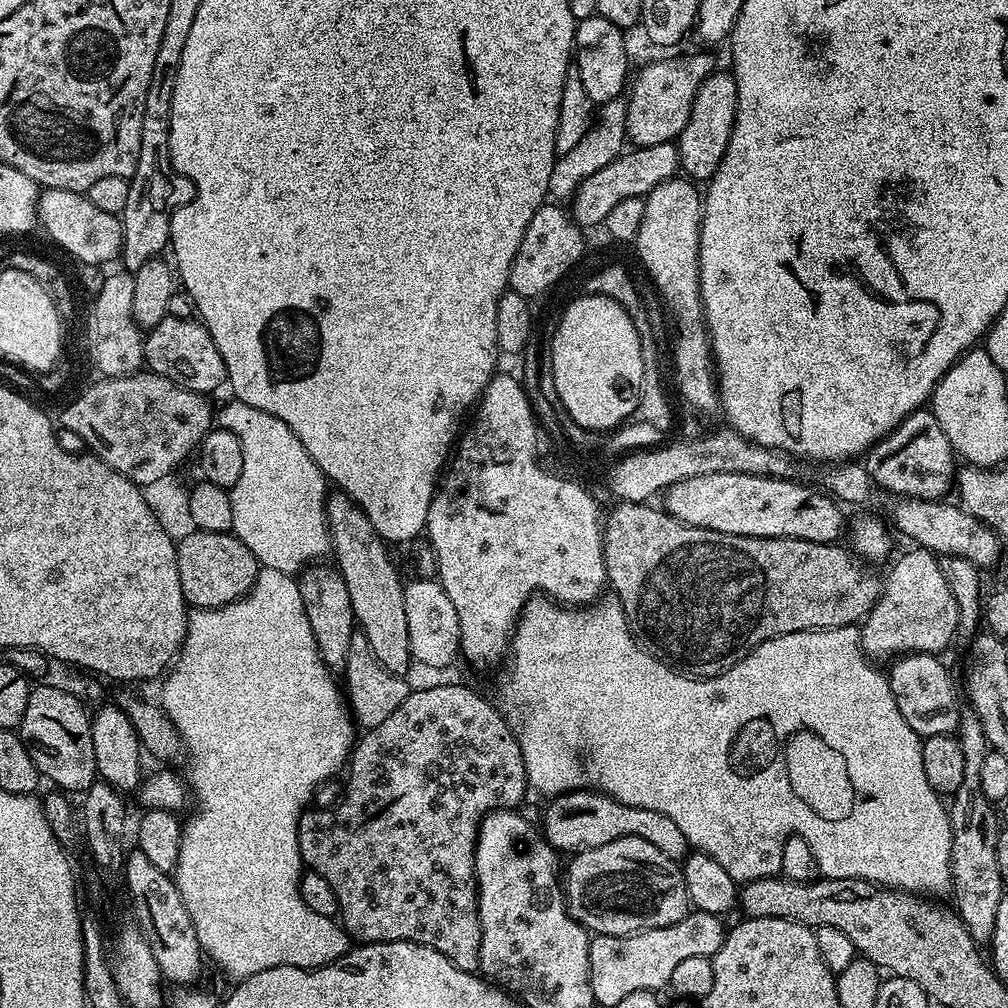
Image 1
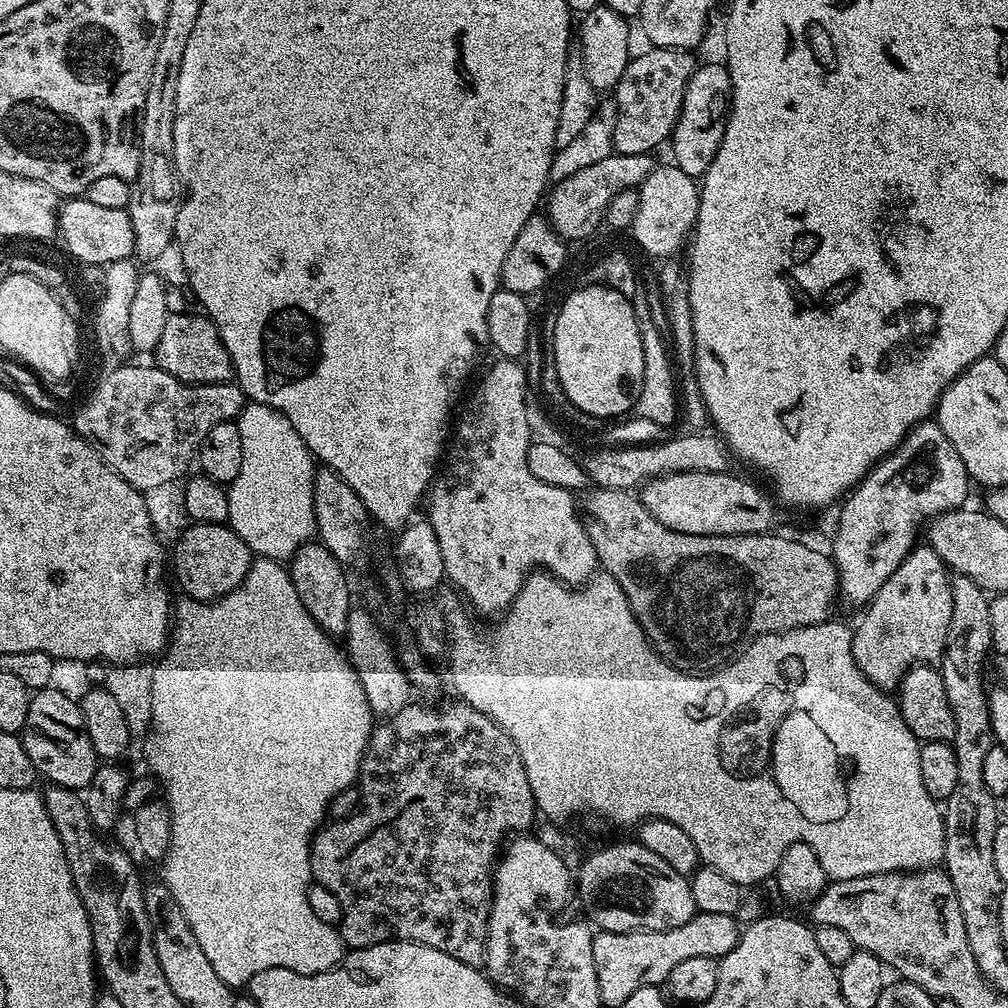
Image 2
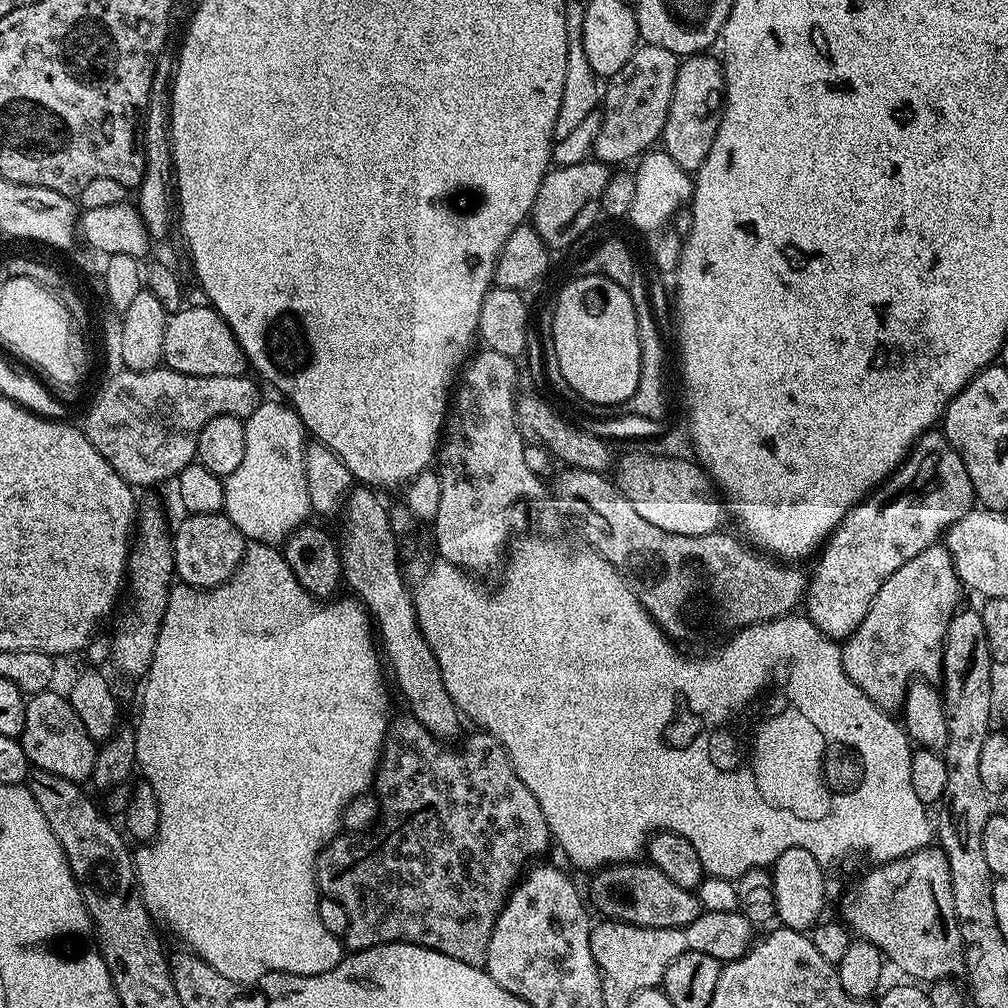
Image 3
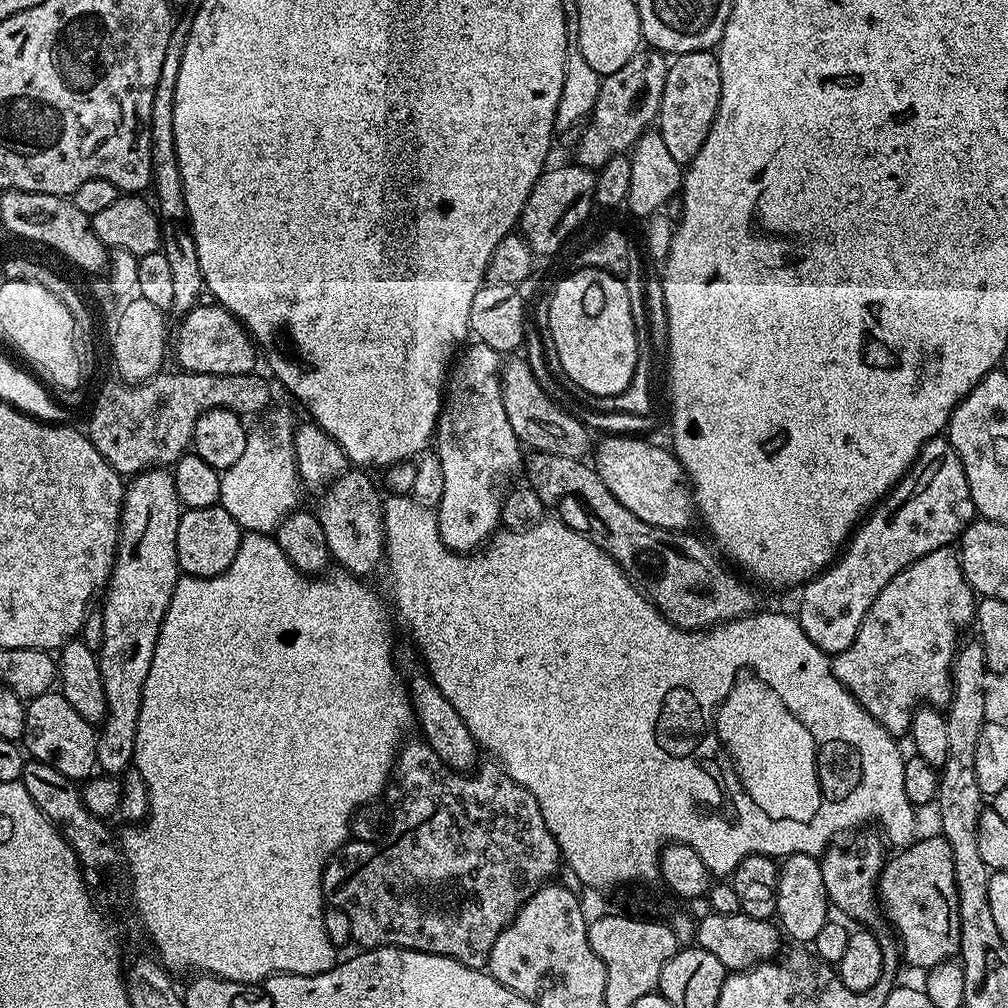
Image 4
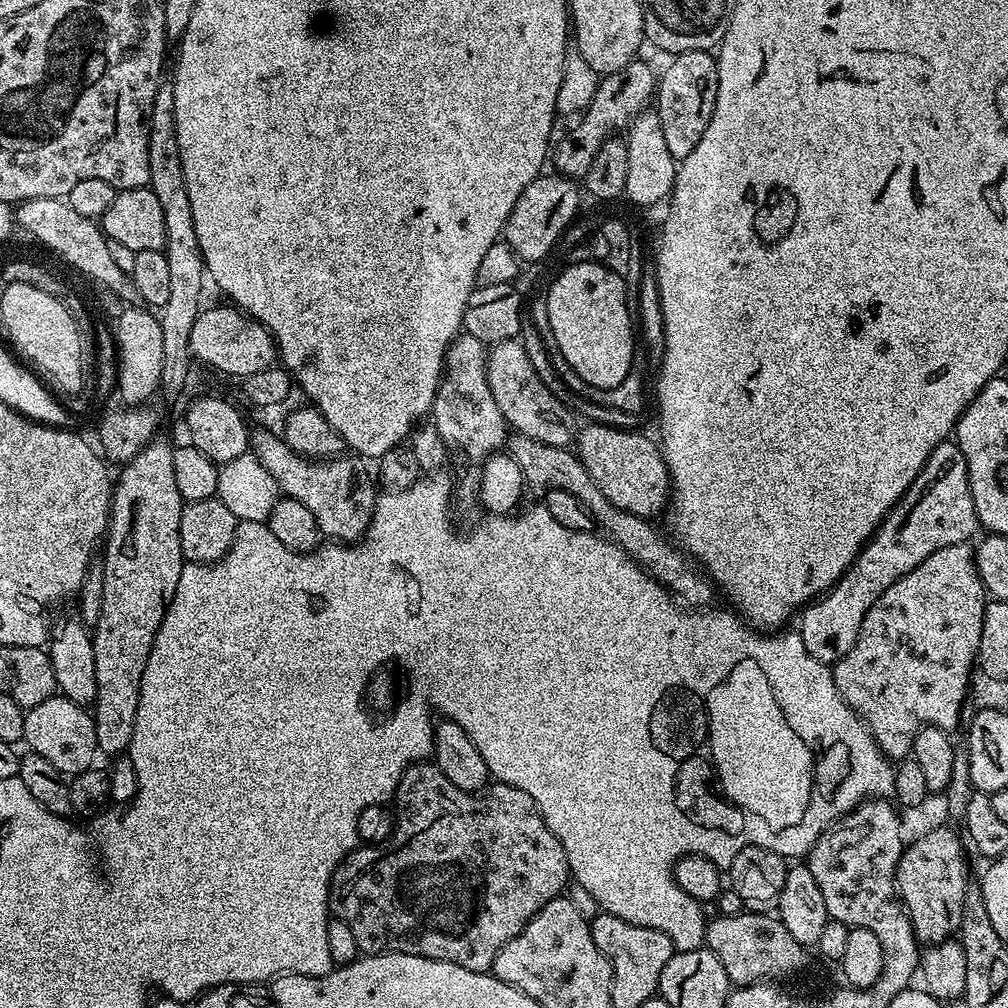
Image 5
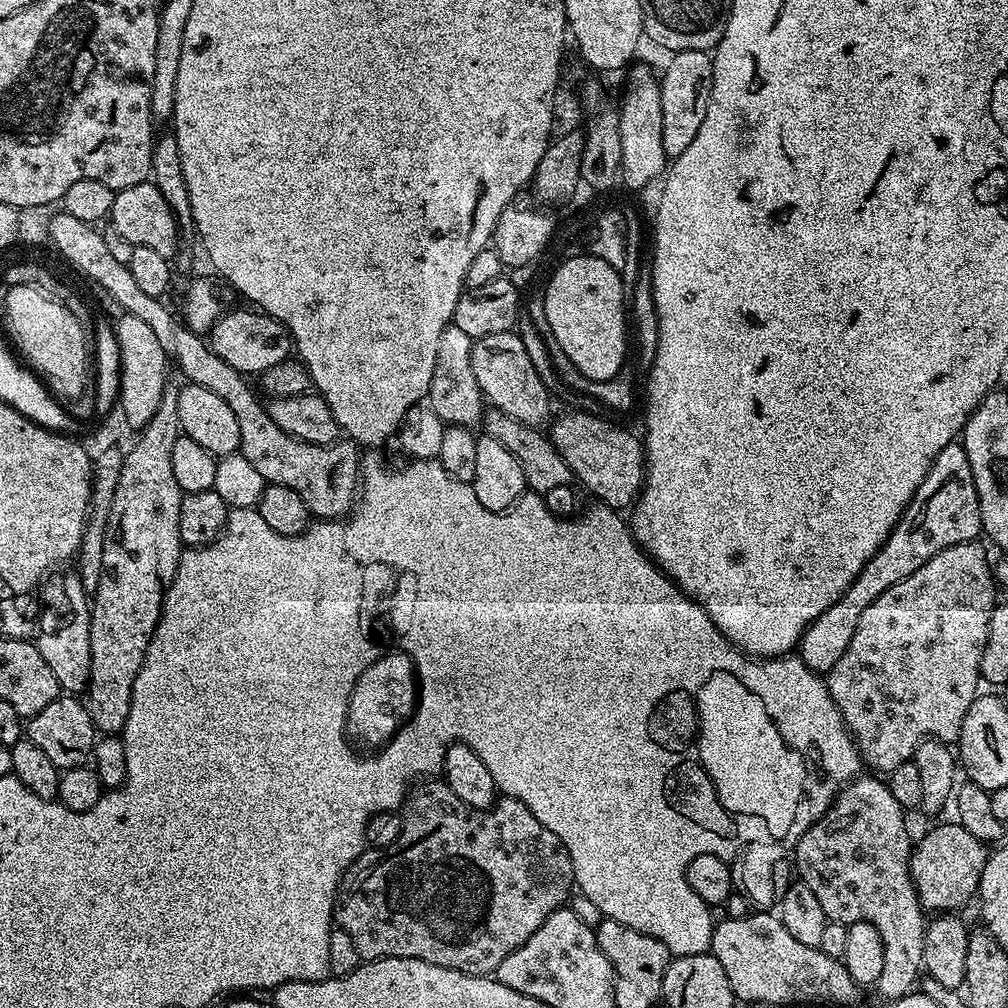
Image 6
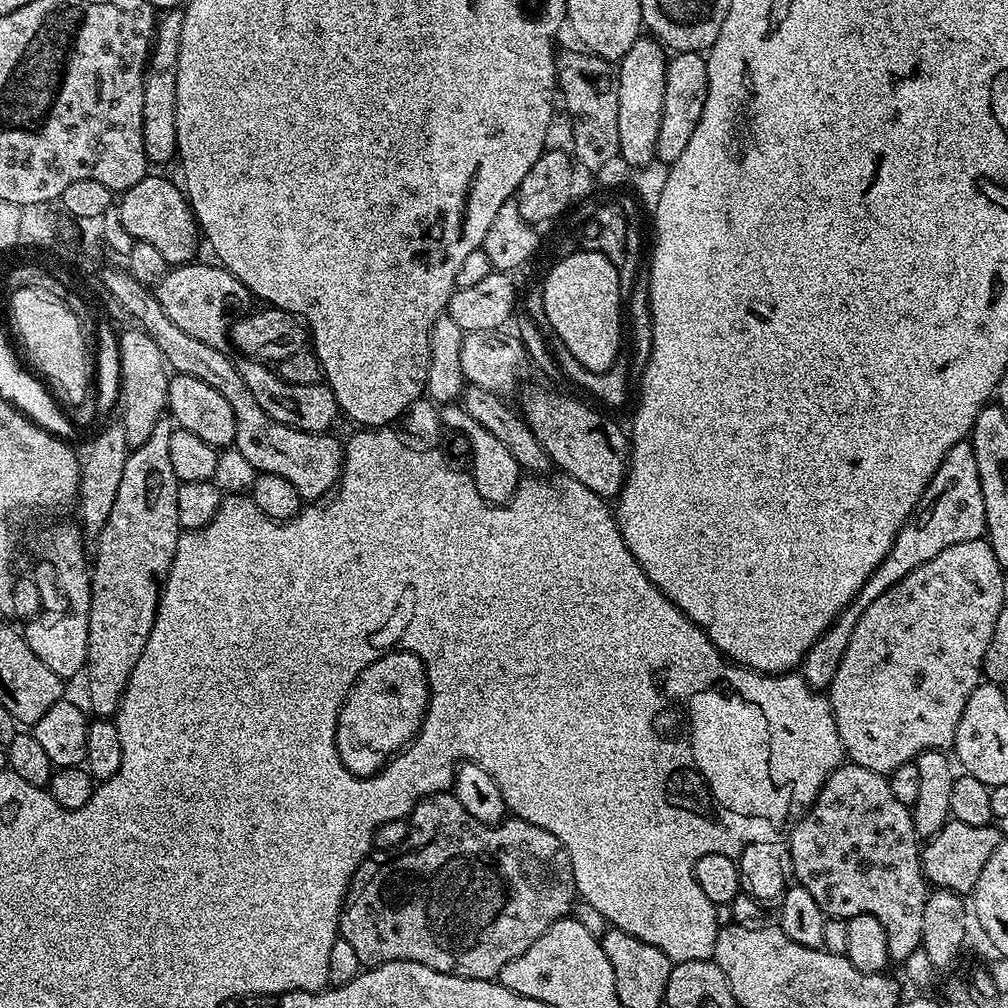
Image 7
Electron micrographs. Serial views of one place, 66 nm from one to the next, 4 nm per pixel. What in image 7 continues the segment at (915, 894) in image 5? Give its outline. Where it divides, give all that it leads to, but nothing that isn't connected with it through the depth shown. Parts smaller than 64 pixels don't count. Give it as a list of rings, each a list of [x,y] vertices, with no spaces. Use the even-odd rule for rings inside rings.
[[[949,819],[936,836],[931,837],[922,848],[922,867],[925,881],[929,885],[948,888],[961,894],[971,893],[982,866],[998,850],[1002,833],[995,823],[986,826],[970,826],[966,822]]]

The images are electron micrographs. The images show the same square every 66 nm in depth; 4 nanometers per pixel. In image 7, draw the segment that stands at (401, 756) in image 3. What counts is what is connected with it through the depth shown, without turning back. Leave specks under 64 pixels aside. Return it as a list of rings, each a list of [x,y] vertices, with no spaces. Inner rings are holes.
[[[451,791],[439,792],[418,801],[416,809],[408,820],[406,838],[400,845],[396,848],[373,851],[357,866],[348,884],[348,892],[344,895],[344,906],[340,909],[338,936],[339,939],[350,942],[351,949],[354,950],[354,954],[358,954],[360,963],[365,969],[376,968],[386,962],[405,960],[430,966],[430,970],[438,970],[442,974],[471,980],[495,981],[500,975],[502,966],[506,966],[506,962],[514,962],[514,958],[526,954],[526,950],[530,950],[530,946],[534,946],[534,942],[538,942],[538,938],[542,938],[542,934],[546,934],[550,926],[554,926],[559,920],[571,917],[577,903],[578,893],[568,855],[562,842],[558,842],[558,838],[554,838],[550,830],[542,830],[525,820],[515,818],[505,818],[501,824],[483,824],[470,818],[470,814],[462,810],[462,802],[458,802],[458,798]]]

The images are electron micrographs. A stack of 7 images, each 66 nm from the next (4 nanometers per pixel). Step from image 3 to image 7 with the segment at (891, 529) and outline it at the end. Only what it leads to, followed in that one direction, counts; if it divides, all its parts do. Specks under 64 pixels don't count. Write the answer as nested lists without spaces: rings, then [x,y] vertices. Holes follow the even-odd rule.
[[[967,439],[959,440],[942,458],[934,478],[926,486],[922,498],[908,517],[908,521],[896,536],[896,541],[886,558],[866,578],[862,590],[847,604],[843,612],[815,637],[812,649],[804,656],[802,675],[813,690],[826,690],[832,685],[834,674],[838,674],[838,666],[842,662],[842,654],[846,654],[846,646],[850,646],[850,634],[854,634],[854,626],[858,618],[874,602],[874,598],[882,598],[890,586],[897,584],[906,574],[910,574],[918,566],[930,562],[942,550],[955,544],[979,540],[985,535],[986,506],[982,498],[982,482],[978,474],[978,462],[974,458],[974,450]]]

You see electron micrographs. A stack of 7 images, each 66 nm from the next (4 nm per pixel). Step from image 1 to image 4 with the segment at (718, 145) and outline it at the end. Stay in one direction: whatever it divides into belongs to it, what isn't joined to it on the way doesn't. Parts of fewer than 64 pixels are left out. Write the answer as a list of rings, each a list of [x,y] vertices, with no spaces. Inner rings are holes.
[[[715,51],[682,52],[669,63],[666,86],[662,90],[658,131],[662,142],[666,142],[666,147],[670,149],[674,162],[687,166],[702,150],[702,144],[706,142],[718,114],[721,98],[722,70],[720,57]]]

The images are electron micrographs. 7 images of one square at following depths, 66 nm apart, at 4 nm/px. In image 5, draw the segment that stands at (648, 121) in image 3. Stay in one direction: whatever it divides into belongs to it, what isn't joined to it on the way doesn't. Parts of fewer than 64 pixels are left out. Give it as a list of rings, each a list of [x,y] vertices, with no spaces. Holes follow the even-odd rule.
[[[637,58],[622,66],[622,70],[601,75],[599,84],[594,90],[593,100],[584,110],[584,117],[579,125],[565,131],[560,141],[555,141],[550,152],[550,164],[553,164],[559,175],[569,178],[583,178],[594,162],[594,154],[619,130],[627,129],[632,119],[640,112],[645,111],[653,103],[658,83],[657,73],[643,58]]]

